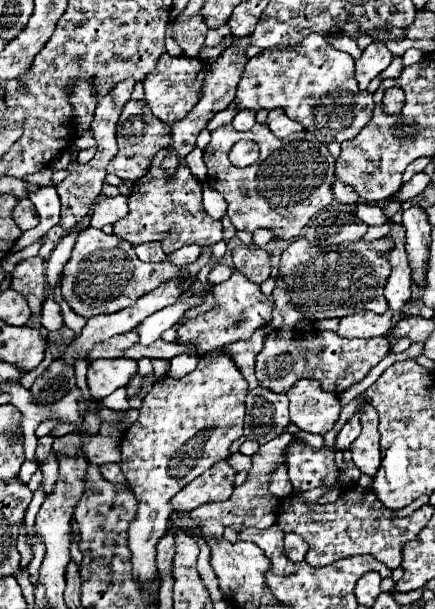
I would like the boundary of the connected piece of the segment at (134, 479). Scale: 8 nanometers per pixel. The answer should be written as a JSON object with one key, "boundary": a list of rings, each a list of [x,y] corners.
{"boundary":[[[210,353],[198,361],[198,367],[182,379],[158,379],[150,393],[146,395],[138,421],[122,435],[122,461],[120,469],[140,499],[136,521],[130,523],[130,551],[132,551],[132,573],[138,585],[152,585],[156,577],[156,543],[158,537],[166,535],[164,531],[170,529],[170,499],[186,487],[190,481],[200,477],[206,469],[214,463],[226,459],[230,455],[230,445],[242,437],[242,423],[244,423],[244,399],[248,395],[248,383],[234,365],[234,361],[226,353]]]}

